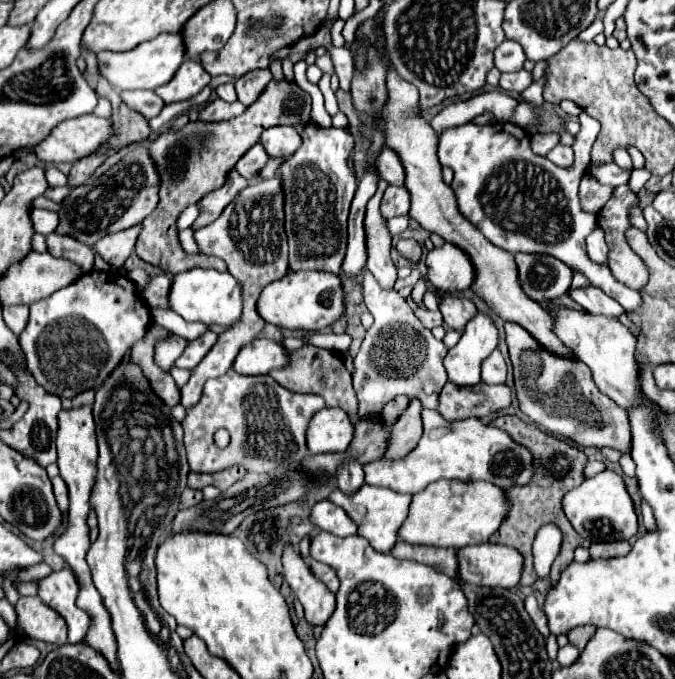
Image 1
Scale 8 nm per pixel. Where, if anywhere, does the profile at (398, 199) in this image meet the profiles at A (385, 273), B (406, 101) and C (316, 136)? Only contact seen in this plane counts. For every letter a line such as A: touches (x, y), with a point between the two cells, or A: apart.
A: touches (380, 203)
B: touches (409, 199)
C: apart

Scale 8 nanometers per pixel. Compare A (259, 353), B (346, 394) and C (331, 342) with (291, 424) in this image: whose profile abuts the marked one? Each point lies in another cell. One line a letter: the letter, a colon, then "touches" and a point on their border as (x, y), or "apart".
A: touches (248, 375)
B: touches (296, 391)
C: apart

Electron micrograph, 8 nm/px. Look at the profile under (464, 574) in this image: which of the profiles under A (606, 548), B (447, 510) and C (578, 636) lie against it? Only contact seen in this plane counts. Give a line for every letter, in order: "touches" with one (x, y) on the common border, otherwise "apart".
A: apart
B: touches (472, 545)
C: apart

